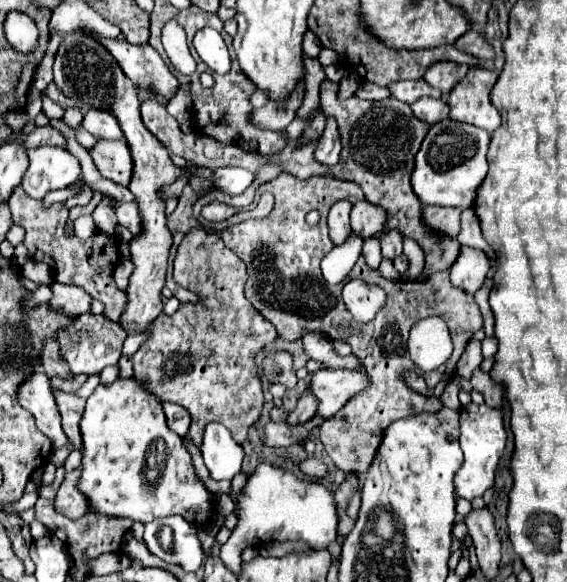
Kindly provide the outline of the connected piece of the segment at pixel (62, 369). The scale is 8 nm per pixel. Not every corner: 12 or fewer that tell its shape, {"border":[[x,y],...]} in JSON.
{"border":[[49,340],[41,362],[49,378],[69,380],[69,364],[61,360],[59,344]]}

